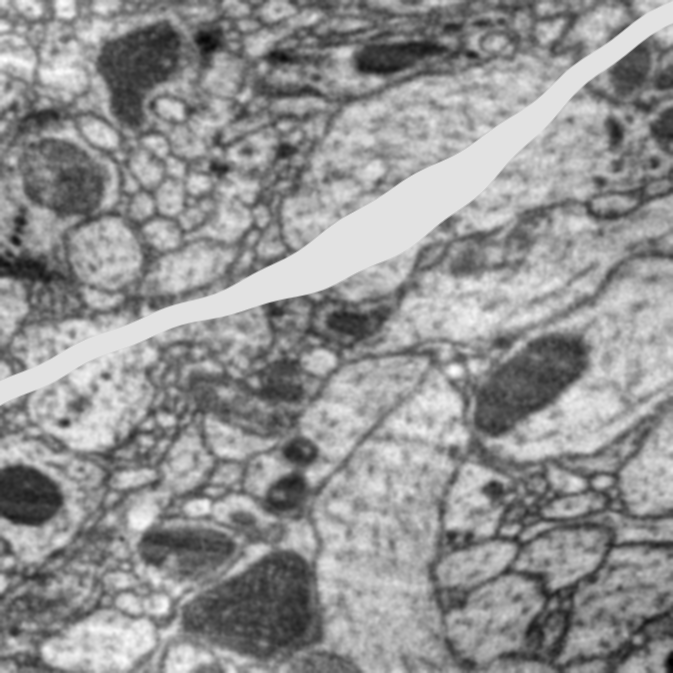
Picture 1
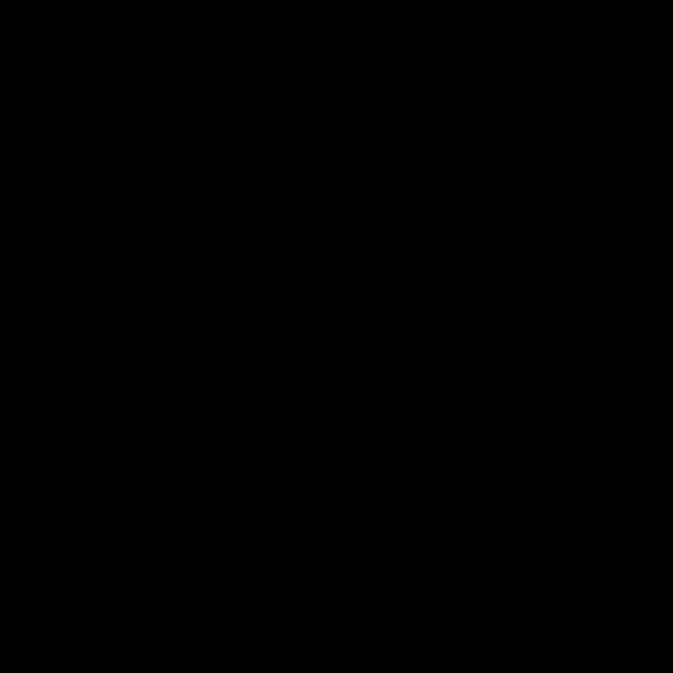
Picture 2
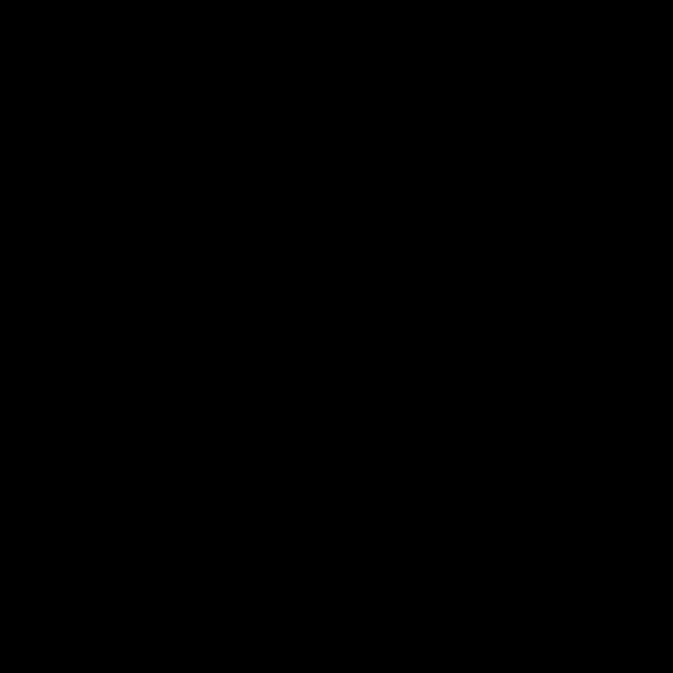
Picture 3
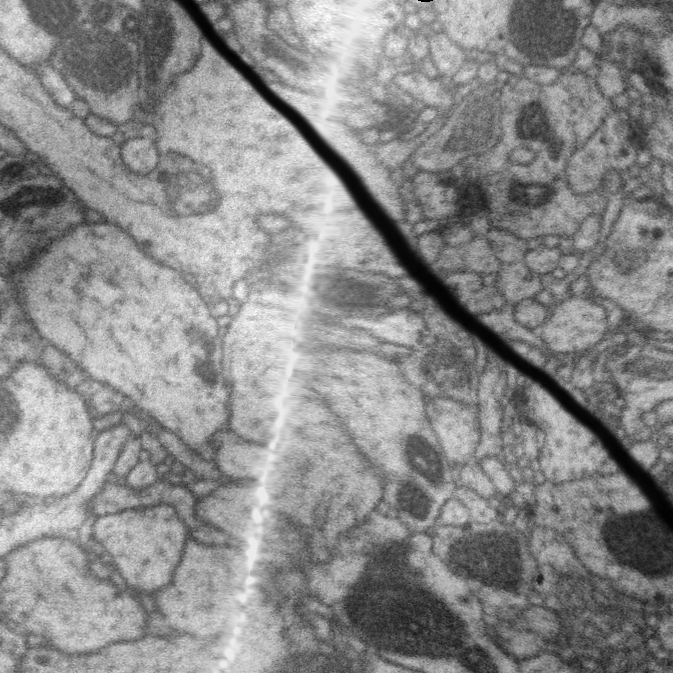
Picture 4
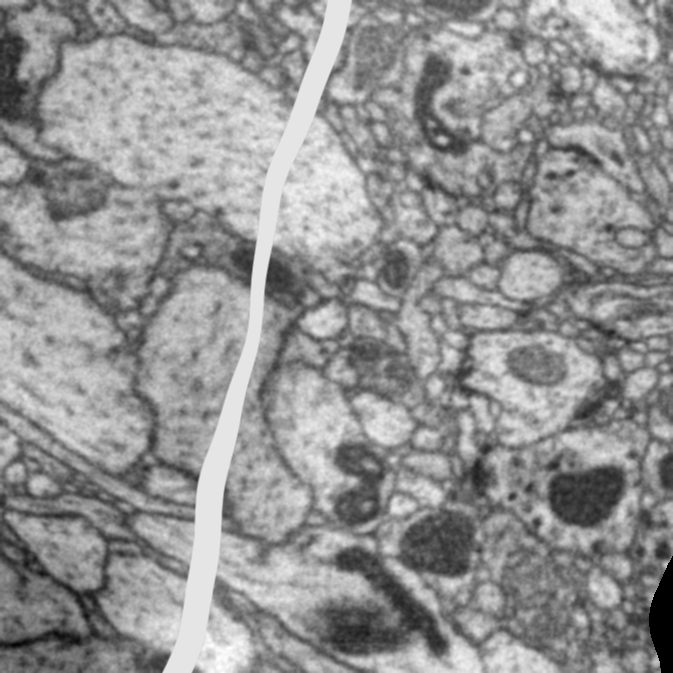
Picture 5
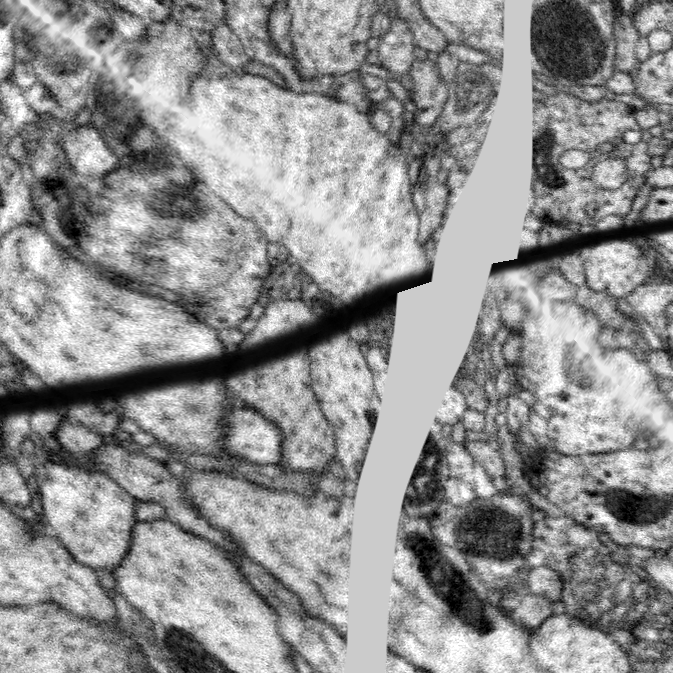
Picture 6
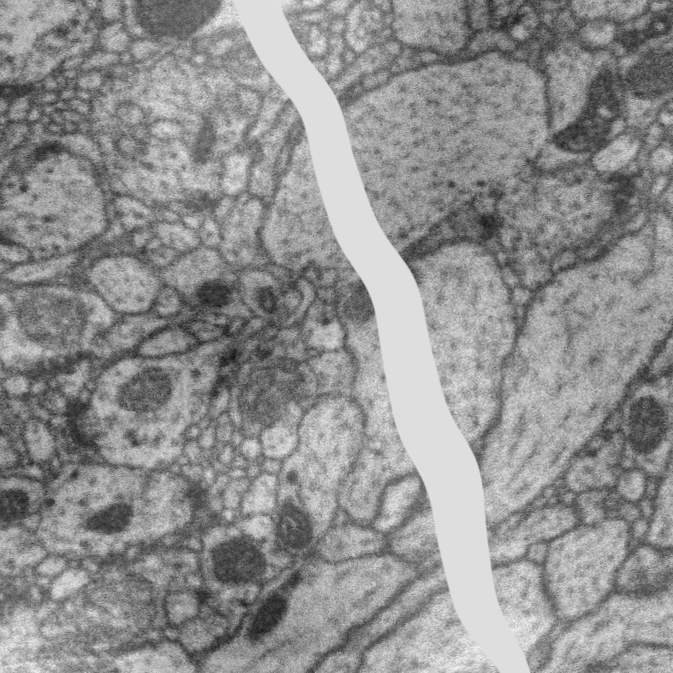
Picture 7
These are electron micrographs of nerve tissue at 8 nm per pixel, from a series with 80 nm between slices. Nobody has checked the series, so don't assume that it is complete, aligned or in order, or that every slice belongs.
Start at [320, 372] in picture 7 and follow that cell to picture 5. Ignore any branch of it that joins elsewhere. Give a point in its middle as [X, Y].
[297, 347]

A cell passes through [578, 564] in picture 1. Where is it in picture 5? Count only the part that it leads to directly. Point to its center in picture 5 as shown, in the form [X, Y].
[68, 548]

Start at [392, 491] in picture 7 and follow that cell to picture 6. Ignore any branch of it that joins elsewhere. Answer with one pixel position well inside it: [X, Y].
[251, 437]

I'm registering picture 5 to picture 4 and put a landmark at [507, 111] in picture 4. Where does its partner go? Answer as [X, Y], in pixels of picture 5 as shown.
[413, 53]

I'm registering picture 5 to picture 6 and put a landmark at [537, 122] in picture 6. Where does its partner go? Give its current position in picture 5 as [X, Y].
[419, 61]

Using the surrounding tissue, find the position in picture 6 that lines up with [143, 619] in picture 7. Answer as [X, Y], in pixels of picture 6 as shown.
[587, 595]

